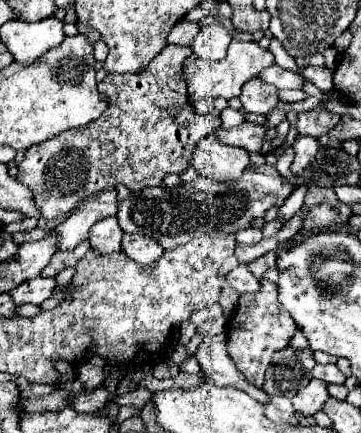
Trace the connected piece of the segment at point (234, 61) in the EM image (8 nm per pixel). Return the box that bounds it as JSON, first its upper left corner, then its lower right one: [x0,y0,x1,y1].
[184,40,274,100]

